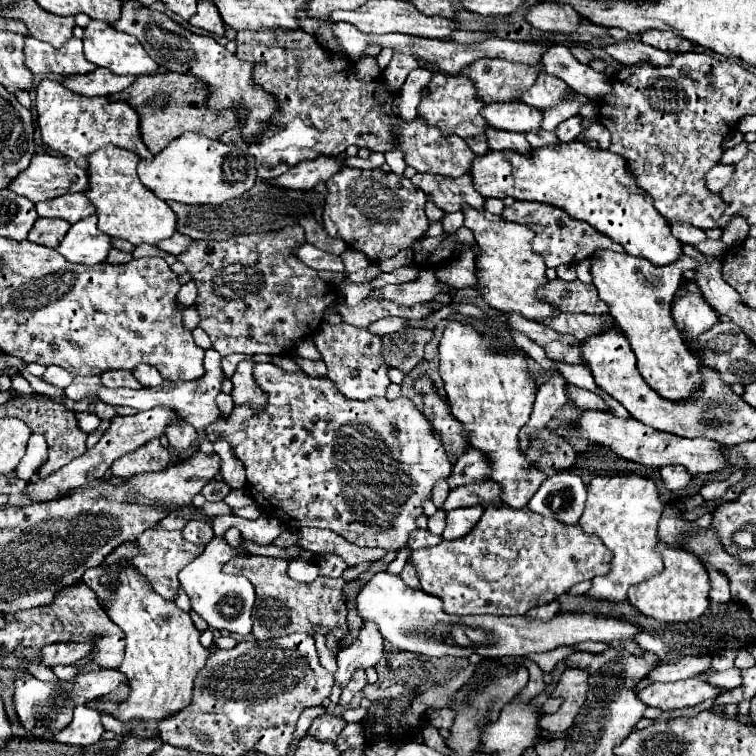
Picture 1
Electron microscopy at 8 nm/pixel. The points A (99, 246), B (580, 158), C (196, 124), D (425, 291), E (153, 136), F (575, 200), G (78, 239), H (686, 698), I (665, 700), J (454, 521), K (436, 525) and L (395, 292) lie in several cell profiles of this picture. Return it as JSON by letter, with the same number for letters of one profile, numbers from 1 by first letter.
{"A":1,"B":2,"C":3,"D":4,"E":3,"F":2,"G":1,"H":5,"I":5,"J":6,"K":7,"L":4}

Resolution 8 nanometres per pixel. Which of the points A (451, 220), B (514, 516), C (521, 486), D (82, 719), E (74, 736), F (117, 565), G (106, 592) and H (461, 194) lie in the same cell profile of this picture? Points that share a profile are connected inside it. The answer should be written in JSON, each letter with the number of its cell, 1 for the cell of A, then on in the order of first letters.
{"A":1,"B":2,"C":3,"D":4,"E":4,"F":5,"G":5,"H":6}

